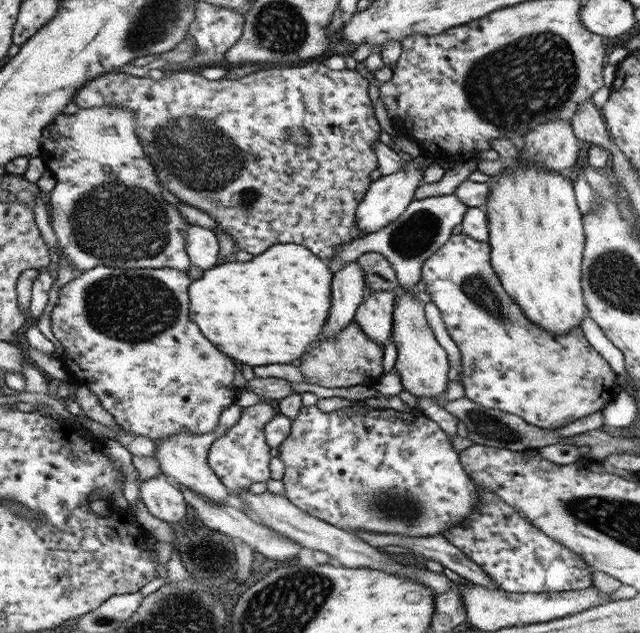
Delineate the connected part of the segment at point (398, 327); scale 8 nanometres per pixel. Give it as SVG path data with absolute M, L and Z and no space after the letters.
M400 287L396 290L397 305L395 306L395 329L392 337L397 349L397 360L394 370L402 381L405 391L417 397L443 397L448 386L448 359L446 351L434 339L434 333L424 317L423 301Z

